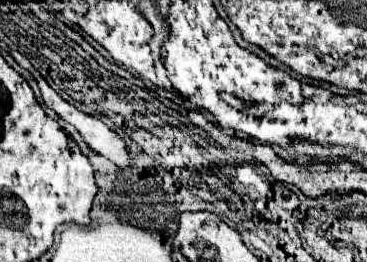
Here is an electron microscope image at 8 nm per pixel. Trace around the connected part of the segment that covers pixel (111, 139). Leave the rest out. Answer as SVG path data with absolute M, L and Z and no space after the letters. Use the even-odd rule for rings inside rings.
M45 79L37 81L39 89L41 89L41 97L43 103L53 109L63 121L71 123L83 137L83 141L89 145L89 149L93 149L95 153L107 157L109 161L113 161L119 169L133 165L131 159L127 157L125 151L125 143L117 137L115 131L111 131L103 121L99 121L93 115L87 115L83 111L79 111L77 107L73 107L71 103L67 103L65 99L61 99L61 95L57 95L57 91L53 91Z

